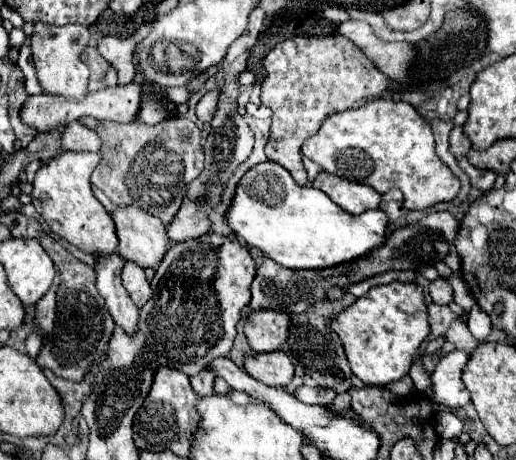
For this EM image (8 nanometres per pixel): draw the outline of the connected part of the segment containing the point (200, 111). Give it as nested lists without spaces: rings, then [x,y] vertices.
[[[213,89],[213,91],[207,91],[207,93],[199,99],[199,103],[197,103],[197,107],[195,107],[195,113],[197,113],[197,117],[199,117],[203,123],[209,123],[209,121],[213,119],[213,115],[215,115],[215,111],[217,111],[217,105],[219,105],[219,97],[221,97],[221,91],[219,91],[219,89]]]

